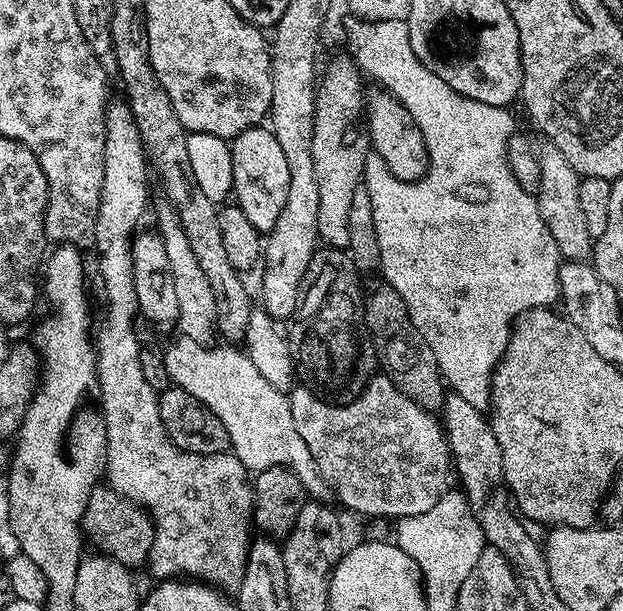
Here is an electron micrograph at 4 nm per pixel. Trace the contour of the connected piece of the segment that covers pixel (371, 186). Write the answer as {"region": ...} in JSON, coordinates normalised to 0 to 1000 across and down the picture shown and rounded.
{"region":[[[568,26],[557,29],[554,56],[560,62],[573,62],[573,88],[570,87],[573,106],[594,129],[599,126],[607,134],[600,136],[613,149],[629,154],[640,164],[640,170],[647,170],[647,177],[653,177],[653,183],[660,183],[660,196],[666,196],[673,216],[679,216],[689,250],[685,282],[669,298],[648,298],[636,291],[621,275],[618,264],[605,252],[594,250],[592,260],[586,265],[583,303],[596,321],[596,340],[602,347],[602,380],[608,386],[608,419],[612,421],[610,447],[618,448],[616,460],[621,466],[634,471],[634,478],[640,478],[640,484],[647,484],[647,498],[653,498],[657,516],[673,543],[673,550],[679,550],[679,556],[685,556],[692,576],[698,576],[698,589],[705,596],[708,617],[717,627],[719,637],[726,643],[743,648],[743,655],[762,661],[766,671],[777,673],[788,658],[791,609],[803,596],[806,583],[811,581],[817,550],[823,543],[830,522],[849,507],[886,502],[889,499],[886,494],[892,496],[899,489],[897,439],[904,427],[900,414],[891,399],[891,391],[884,388],[884,380],[878,380],[878,367],[872,367],[872,360],[865,354],[860,322],[848,318],[836,306],[817,273],[817,229],[827,218],[823,193],[815,187],[819,182],[809,173],[769,170],[769,164],[756,164],[750,157],[730,151],[730,144],[724,144],[724,137],[711,137],[711,131],[705,131],[705,124],[698,124],[698,118],[692,118],[692,111],[681,108],[673,98],[673,92],[666,92],[666,79],[660,79],[655,34],[608,33],[607,36],[591,36],[587,31]]]}

